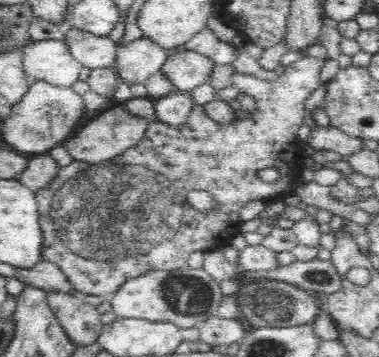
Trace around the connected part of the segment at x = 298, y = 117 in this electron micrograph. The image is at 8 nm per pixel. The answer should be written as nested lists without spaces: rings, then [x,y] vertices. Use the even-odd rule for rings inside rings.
[[[310,56],[300,58],[298,62],[287,66],[276,81],[261,80],[252,77],[252,75],[235,71],[234,76],[232,76],[232,84],[230,85],[236,87],[239,92],[245,93],[249,99],[252,98],[252,102],[257,106],[252,112],[252,117],[249,119],[236,119],[230,124],[218,123],[212,120],[204,110],[198,108],[193,109],[188,116],[188,120],[186,120],[186,124],[182,124],[180,129],[174,128],[169,124],[164,124],[159,120],[150,121],[142,140],[132,148],[129,148],[126,152],[120,154],[120,156],[115,156],[110,160],[98,164],[72,162],[67,164],[65,168],[60,168],[55,180],[47,188],[36,192],[36,199],[39,205],[39,222],[43,233],[43,261],[58,265],[58,268],[66,275],[66,279],[70,280],[70,283],[74,285],[74,289],[80,292],[81,296],[111,297],[114,292],[116,292],[126,280],[130,280],[130,278],[142,276],[142,274],[146,274],[146,272],[150,272],[150,270],[154,269],[162,269],[165,271],[176,270],[176,268],[182,268],[188,263],[189,256],[193,252],[213,252],[218,248],[231,245],[231,241],[240,234],[238,228],[243,224],[240,220],[240,212],[248,202],[262,201],[265,204],[269,204],[270,202],[278,200],[282,201],[284,200],[283,197],[289,195],[291,191],[297,190],[297,188],[301,186],[299,175],[309,162],[309,150],[300,141],[297,132],[304,122],[305,100],[311,95],[312,91],[315,91],[318,86],[322,85],[320,81],[320,70],[322,70],[324,63],[325,60],[312,58]],[[266,168],[275,168],[280,173],[280,178],[278,178],[277,182],[268,184],[260,180],[258,172]],[[192,191],[210,192],[210,195],[212,195],[214,201],[216,201],[214,210],[201,212],[187,203],[188,194]]]

